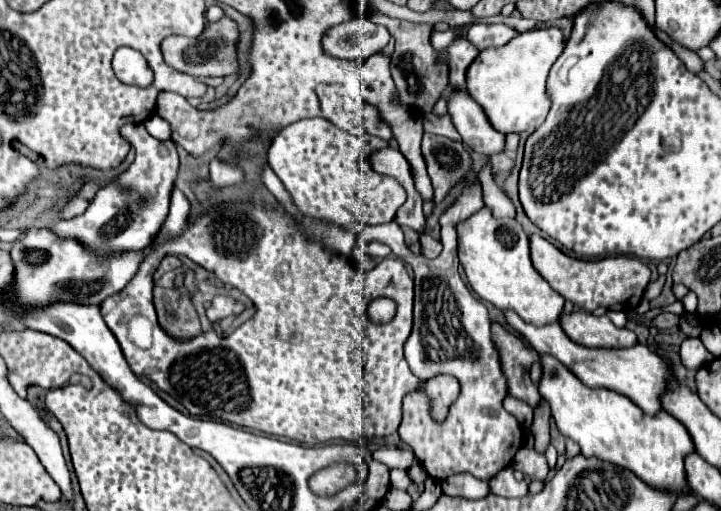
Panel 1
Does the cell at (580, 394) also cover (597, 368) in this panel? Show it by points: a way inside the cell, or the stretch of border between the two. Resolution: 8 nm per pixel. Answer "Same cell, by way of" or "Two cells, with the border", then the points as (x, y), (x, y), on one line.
Two cells, with the border (542, 354), (556, 357), (585, 385), (592, 388), (602, 387), (611, 389), (611, 391), (617, 391), (617, 393), (622, 393), (629, 397), (638, 406)

